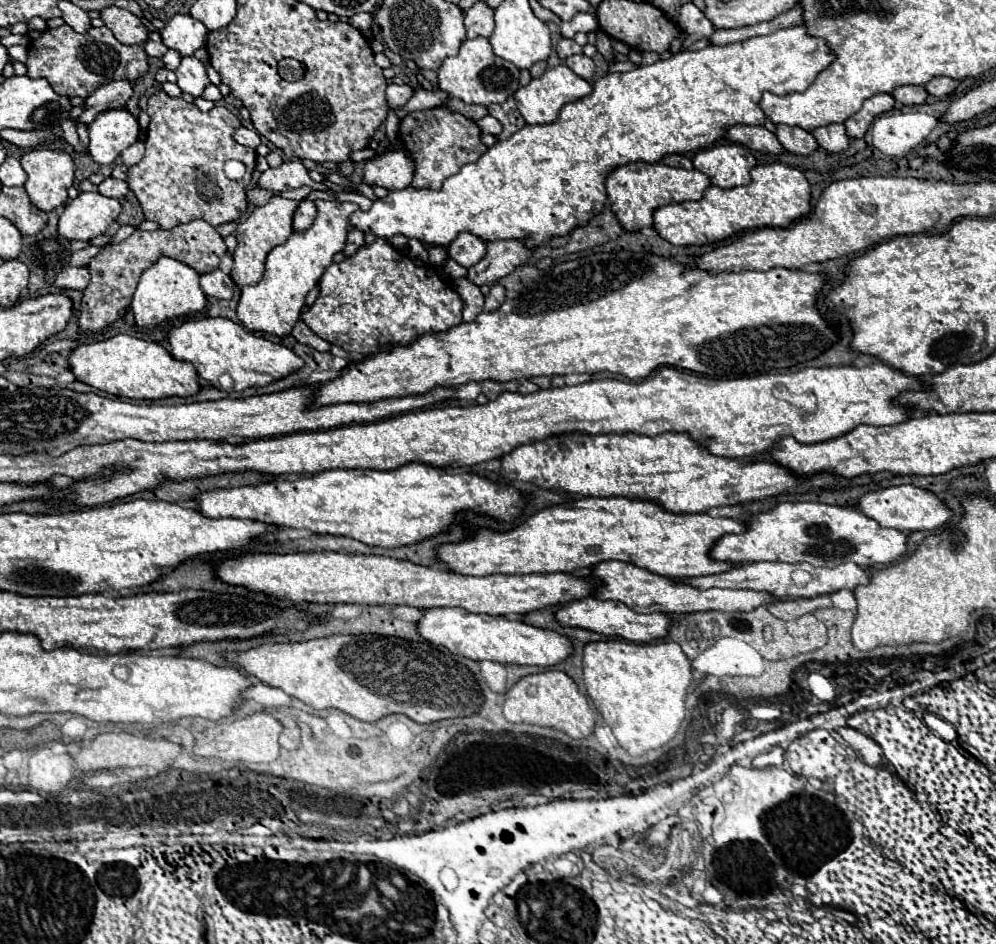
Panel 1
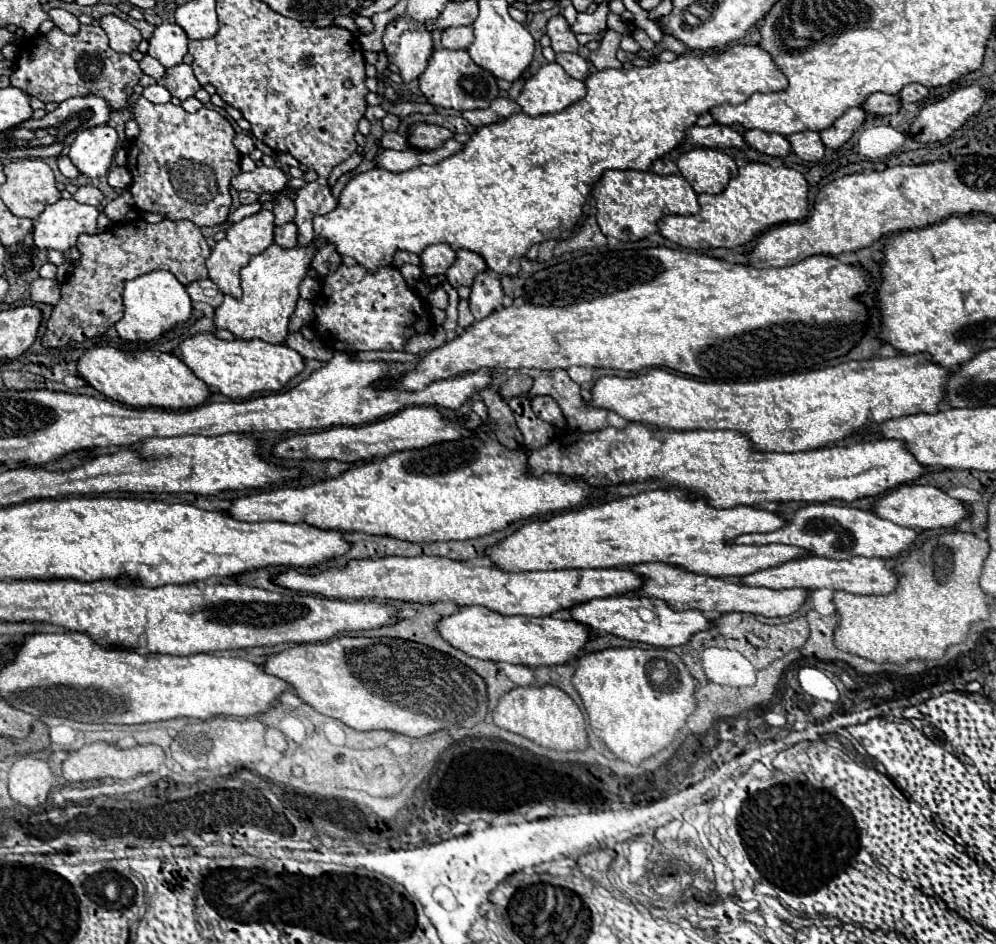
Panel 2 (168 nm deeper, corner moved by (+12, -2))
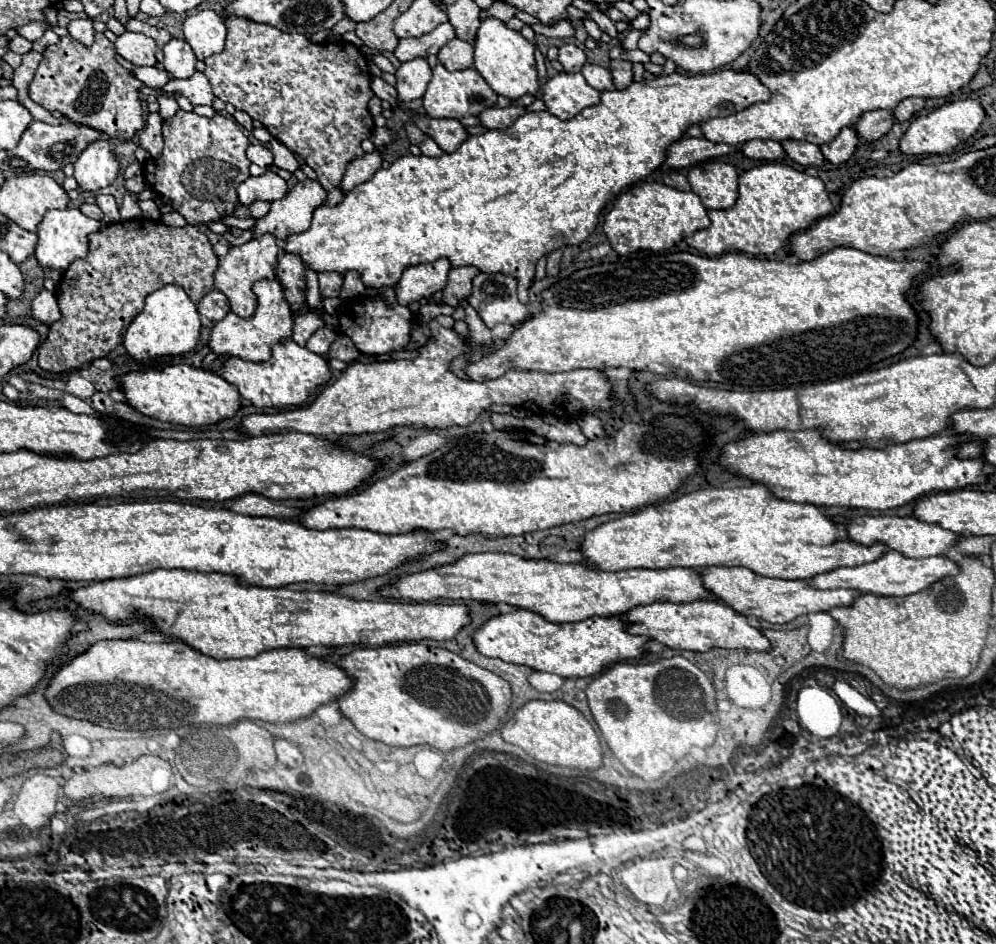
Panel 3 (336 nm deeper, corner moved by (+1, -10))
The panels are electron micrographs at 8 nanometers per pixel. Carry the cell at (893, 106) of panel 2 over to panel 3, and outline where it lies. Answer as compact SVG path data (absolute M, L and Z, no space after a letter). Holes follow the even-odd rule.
M873 110L873 112L865 112L859 118L859 122L855 124L855 132L861 140L875 142L881 136L885 136L893 124L895 124L895 118L891 110Z

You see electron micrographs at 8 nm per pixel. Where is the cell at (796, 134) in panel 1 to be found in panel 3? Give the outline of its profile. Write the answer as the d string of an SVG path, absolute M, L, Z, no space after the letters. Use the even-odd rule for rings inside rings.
M749 140L741 146L741 152L743 152L743 156L753 158L753 160L777 162L777 160L785 158L783 146L775 140Z

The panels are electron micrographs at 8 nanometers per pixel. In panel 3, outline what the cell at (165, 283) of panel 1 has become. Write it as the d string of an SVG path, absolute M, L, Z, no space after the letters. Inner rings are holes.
M171 284L147 296L145 308L139 312L139 316L129 324L125 332L123 346L127 354L133 356L137 362L153 360L159 356L181 356L197 346L199 332L201 332L201 320L197 306L183 292L183 288Z

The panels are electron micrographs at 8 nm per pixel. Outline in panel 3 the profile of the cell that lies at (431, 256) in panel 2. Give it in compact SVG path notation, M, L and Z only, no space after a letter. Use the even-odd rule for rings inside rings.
M447 258L405 268L401 280L395 284L397 304L407 306L409 302L415 302L421 298L431 298L431 294L443 290L443 284L447 284L449 270L451 270L451 266L449 266Z

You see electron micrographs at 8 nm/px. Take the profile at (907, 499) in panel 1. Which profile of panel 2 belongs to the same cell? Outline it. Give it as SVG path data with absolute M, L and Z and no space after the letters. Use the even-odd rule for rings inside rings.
M902 484L894 490L890 490L886 496L878 498L872 504L872 512L878 518L892 520L894 524L900 524L904 528L916 528L916 530L930 530L930 528L952 528L962 518L968 516L968 510L964 504L956 498L950 498L944 490L934 486L920 486L920 484Z

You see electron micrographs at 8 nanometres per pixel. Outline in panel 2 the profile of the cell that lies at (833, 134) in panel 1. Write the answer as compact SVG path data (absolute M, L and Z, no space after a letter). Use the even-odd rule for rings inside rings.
M796 132L788 136L792 152L798 154L806 162L818 162L824 156L824 142L818 132Z

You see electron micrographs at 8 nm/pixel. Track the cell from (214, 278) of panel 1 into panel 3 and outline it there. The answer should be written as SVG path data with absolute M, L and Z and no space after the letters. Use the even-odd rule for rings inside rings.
M213 290L209 292L207 296L203 296L199 302L197 302L197 312L201 316L207 316L213 324L223 320L225 314L229 312L229 302L227 302L227 296L223 296L223 292L219 290Z

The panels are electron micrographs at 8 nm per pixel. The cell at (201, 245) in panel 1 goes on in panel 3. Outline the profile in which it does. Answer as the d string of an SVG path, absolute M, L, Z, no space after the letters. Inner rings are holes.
M137 218L137 220L107 224L101 230L89 234L87 238L89 238L87 256L75 260L67 268L67 272L61 274L61 280L57 286L59 290L55 290L61 318L49 326L47 340L39 346L39 356L37 356L39 366L51 374L69 374L97 358L107 358L109 352L121 344L127 326L143 310L145 298L151 292L167 284L177 284L187 292L187 296L193 302L199 302L205 294L213 290L217 256L213 254L207 234L199 226L187 224L183 228L173 228L173 226L165 226L159 220L153 222L153 220Z

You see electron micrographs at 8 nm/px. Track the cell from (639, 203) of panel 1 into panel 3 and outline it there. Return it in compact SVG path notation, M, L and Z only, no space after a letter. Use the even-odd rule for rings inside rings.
M645 182L631 186L617 198L613 210L605 216L603 230L611 242L611 248L617 254L627 256L639 250L669 250L677 242L693 236L697 230L703 230L709 224L711 222L707 218L707 208L701 204L697 194L679 192L659 182Z

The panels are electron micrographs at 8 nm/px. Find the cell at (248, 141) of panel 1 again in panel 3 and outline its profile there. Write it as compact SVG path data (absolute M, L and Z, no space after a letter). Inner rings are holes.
M263 144L249 146L249 148L247 148L247 158L249 158L253 164L265 166L265 168L269 168L269 166L273 164L273 152L271 152L267 146L263 146Z

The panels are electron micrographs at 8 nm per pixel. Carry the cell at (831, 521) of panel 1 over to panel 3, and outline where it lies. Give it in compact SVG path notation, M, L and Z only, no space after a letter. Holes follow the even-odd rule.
M863 516L863 524L855 522L855 520L847 520L845 528L849 532L849 538L871 546L875 542L883 542L887 544L889 550L897 550L905 556L911 558L925 558L925 556L937 556L937 554L947 554L951 548L957 546L959 542L959 534L941 528L939 524L929 524L929 522L921 522L917 518L897 518L897 516Z

